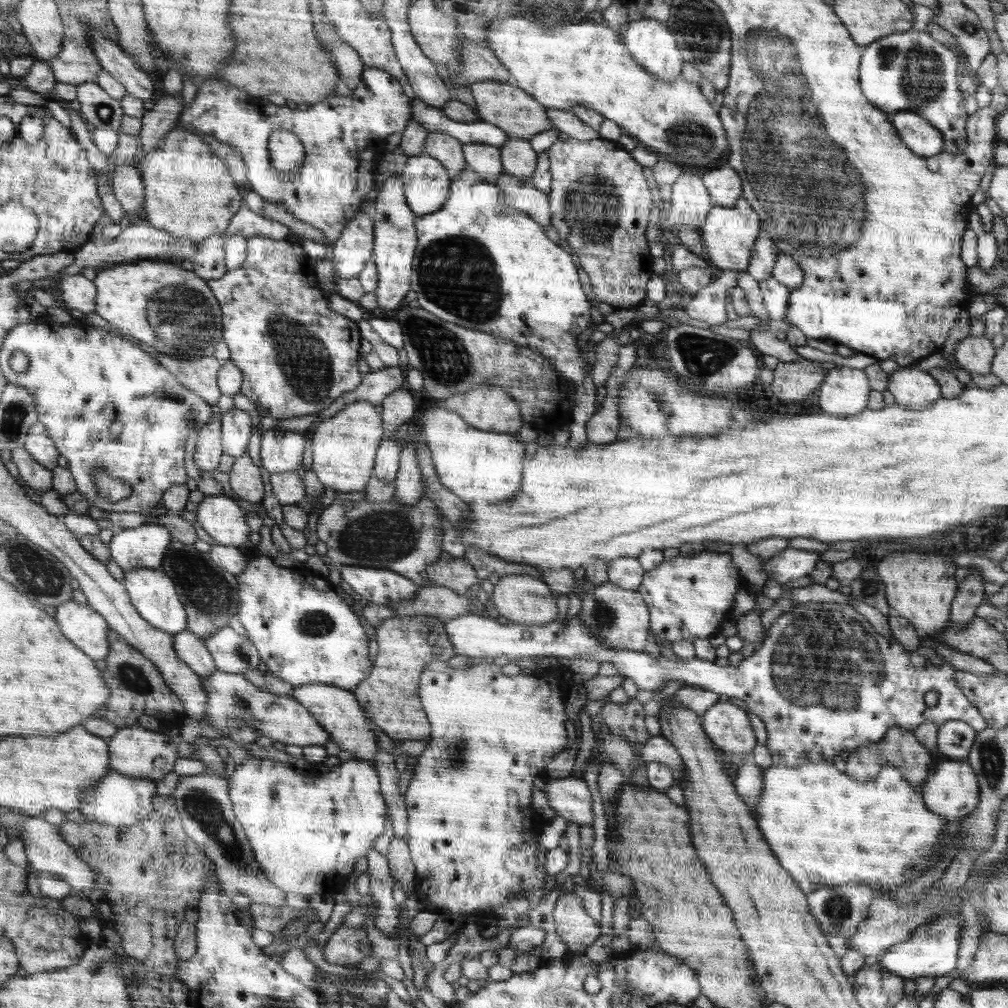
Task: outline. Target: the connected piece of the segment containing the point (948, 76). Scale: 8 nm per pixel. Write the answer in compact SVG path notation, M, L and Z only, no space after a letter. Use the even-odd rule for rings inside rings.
M909 29L905 32L894 33L877 39L876 42L867 44L866 56L862 56L862 93L866 92L868 100L874 100L878 108L884 112L896 112L896 110L908 110L921 114L932 125L935 125L944 134L946 151L960 153L966 148L966 140L969 138L967 124L968 116L964 110L962 92L958 90L958 58L956 54L943 43L936 41L932 35L920 30Z

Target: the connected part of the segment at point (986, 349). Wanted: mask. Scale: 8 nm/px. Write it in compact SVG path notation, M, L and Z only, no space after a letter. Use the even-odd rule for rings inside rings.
M966 336L956 344L956 350L954 350L954 358L959 366L978 376L990 374L990 366L995 355L996 349L986 336L981 338Z

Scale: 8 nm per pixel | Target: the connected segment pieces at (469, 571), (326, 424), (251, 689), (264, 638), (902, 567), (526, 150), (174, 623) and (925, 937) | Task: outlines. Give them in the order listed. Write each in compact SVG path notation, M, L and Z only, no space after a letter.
M460 557L452 561L443 560L428 569L429 583L426 585L440 585L448 587L456 593L466 595L470 586L477 583L474 566L466 558Z
M356 401L344 406L344 409L331 414L326 420L319 421L312 436L313 472L318 480L336 493L358 493L364 491L368 480L373 479L372 470L376 470L376 448L382 441L382 420L374 410L372 403Z
M218 670L214 676L204 678L210 695L208 717L210 724L222 729L223 734L231 736L232 732L242 727L250 727L262 735L286 745L299 747L324 745L332 740L329 731L292 696L278 695L258 688L242 673Z
M246 555L246 569L238 576L238 620L246 629L246 636L255 644L261 660L267 664L272 675L292 685L324 683L335 687L354 690L357 684L368 678L373 664L370 662L369 639L360 623L350 610L350 606L338 594L320 594L308 584L304 588L304 578L276 566L266 555Z
M906 552L902 556L888 556L878 566L879 578L885 584L886 598L892 613L906 617L919 631L933 636L946 628L952 620L952 604L958 584L954 580L954 566L948 556Z
M509 137L509 142L502 144L501 157L503 172L518 179L531 179L537 170L537 151L530 144L529 140L522 138Z
M144 568L134 572L127 572L124 583L129 589L130 596L133 597L133 603L141 612L146 620L149 620L156 628L161 628L169 633L178 633L188 631L189 614L184 606L184 602L178 594L176 582L168 576L166 572L160 569Z
M960 913L957 916L945 916L937 918L935 922L920 926L914 935L907 941L889 949L880 956L878 964L886 967L888 972L907 979L916 977L946 976L955 971L960 948L960 934L964 928L964 918Z

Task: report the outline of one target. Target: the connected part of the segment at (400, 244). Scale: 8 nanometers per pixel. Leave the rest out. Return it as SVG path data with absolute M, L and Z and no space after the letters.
M398 176L386 178L378 190L374 202L373 253L372 260L378 272L378 284L375 290L378 306L392 311L404 301L404 296L412 287L413 256L416 254L416 216L405 198L405 184Z

